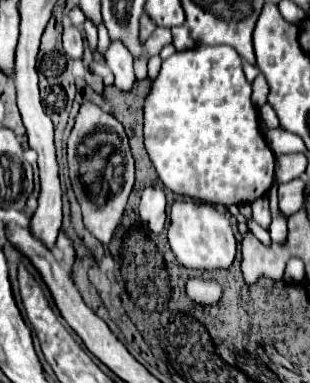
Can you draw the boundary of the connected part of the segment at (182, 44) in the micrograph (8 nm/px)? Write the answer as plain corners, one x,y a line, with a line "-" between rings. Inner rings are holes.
186,24
172,28
172,44
174,44
176,50
186,50
186,48
192,48
196,44
188,34
188,26

